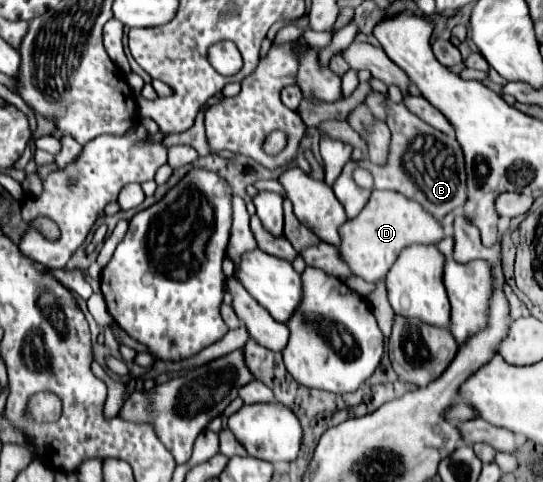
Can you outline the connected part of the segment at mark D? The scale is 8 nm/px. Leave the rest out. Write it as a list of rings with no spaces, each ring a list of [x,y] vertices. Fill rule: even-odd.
[[[373,191],[357,219],[341,225],[341,243],[337,249],[353,275],[363,277],[369,283],[377,283],[387,275],[403,247],[413,243],[439,243],[443,237],[445,231],[441,223],[423,211],[421,205],[391,191]]]

